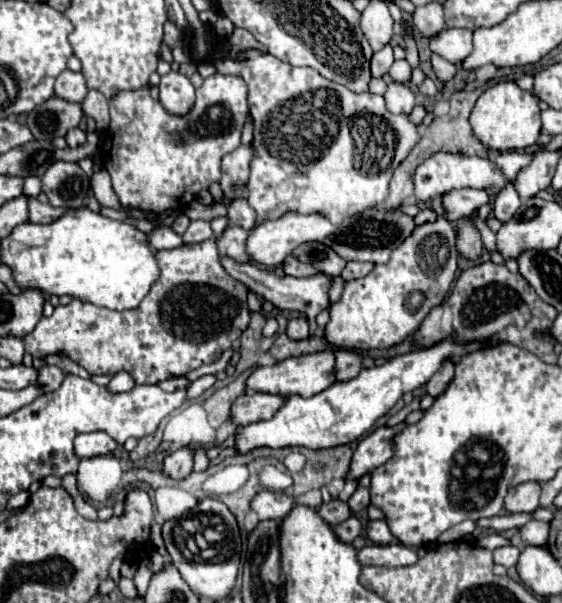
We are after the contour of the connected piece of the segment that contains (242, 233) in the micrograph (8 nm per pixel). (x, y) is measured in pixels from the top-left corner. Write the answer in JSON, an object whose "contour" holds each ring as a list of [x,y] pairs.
{"contour":[[[228,226],[224,230],[224,234],[218,238],[218,250],[220,254],[226,254],[238,262],[246,262],[248,256],[246,256],[246,250],[244,250],[244,242],[246,242],[246,236],[248,232],[240,226]]]}

